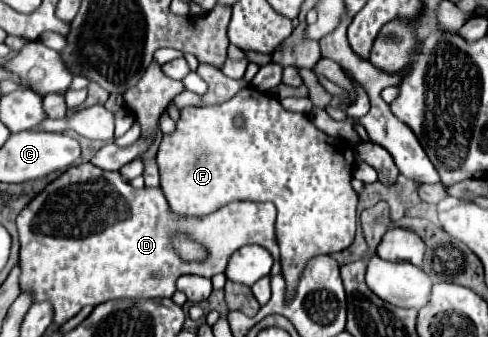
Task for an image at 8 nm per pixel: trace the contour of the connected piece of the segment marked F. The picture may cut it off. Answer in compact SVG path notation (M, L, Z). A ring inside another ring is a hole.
M245 87L241 89L235 97L231 97L229 101L221 103L221 105L205 105L205 107L185 107L181 109L181 119L177 121L177 135L171 137L163 137L159 151L157 151L157 163L159 163L159 173L161 173L161 187L167 195L169 207L175 215L183 215L183 217L203 217L203 215L211 215L217 209L233 203L233 201L271 201L277 207L277 243L281 249L281 269L283 269L283 277L287 279L287 287L289 293L287 297L293 295L297 279L305 267L305 263L315 257L315 255L327 255L327 253L335 253L335 251L343 251L353 243L355 237L355 223L357 223L357 193L351 187L351 177L353 177L353 167L355 167L355 151L353 147L345 141L345 139L333 139L327 133L319 131L307 115L303 113L291 113L285 111L279 103L277 97L267 95L263 91L257 91L255 87ZM235 117L241 117L243 123L237 125Z

